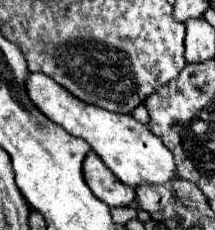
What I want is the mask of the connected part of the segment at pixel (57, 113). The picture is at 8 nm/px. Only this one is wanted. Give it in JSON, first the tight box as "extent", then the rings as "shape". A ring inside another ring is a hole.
{"extent":[25,73,177,187],"shape":[[[31,73],[25,85],[27,85],[27,95],[33,101],[33,105],[53,123],[65,127],[65,131],[69,131],[71,135],[89,141],[91,149],[125,185],[137,187],[141,179],[147,183],[167,183],[167,181],[177,179],[173,155],[167,151],[163,141],[155,137],[147,125],[137,123],[131,115],[111,113],[95,105],[87,105],[43,73]]]}

